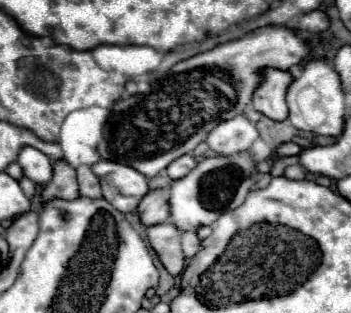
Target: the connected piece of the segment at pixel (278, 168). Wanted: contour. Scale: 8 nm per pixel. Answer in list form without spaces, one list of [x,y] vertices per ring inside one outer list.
[[[290,156],[290,157],[285,157],[274,163],[272,166],[272,169],[270,171],[270,174],[272,177],[278,177],[281,176],[284,172],[284,170],[290,166],[290,165],[295,165],[299,164],[298,161],[298,156]]]

